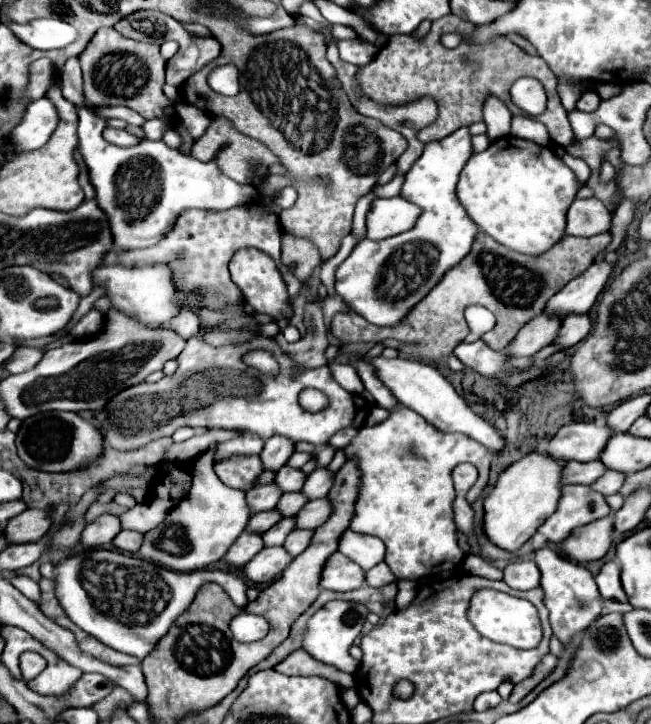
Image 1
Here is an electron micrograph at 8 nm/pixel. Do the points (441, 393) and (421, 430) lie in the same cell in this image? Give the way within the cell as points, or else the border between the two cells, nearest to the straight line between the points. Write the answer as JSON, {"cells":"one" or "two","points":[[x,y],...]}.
{"cells":"two","points":[[400,405],[415,411],[418,415],[424,417],[428,423],[435,425],[438,429],[445,430],[446,433],[463,433],[478,441]]}

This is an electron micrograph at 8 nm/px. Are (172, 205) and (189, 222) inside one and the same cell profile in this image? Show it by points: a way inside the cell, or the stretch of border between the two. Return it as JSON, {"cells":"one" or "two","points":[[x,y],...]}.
{"cells":"two","points":[[140,250],[157,245],[174,228],[178,217],[181,217],[182,213],[188,212],[190,209],[225,212],[225,210],[241,205]]}

